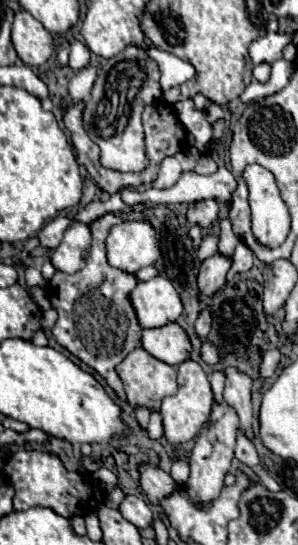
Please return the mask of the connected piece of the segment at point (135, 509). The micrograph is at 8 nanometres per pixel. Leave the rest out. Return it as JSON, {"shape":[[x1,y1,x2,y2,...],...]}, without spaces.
{"shape":[[128,494,122,500,122,504,118,506,118,510,136,528,146,528,146,526,152,524,152,510,150,510,150,506,142,498,138,498,134,494]]}

